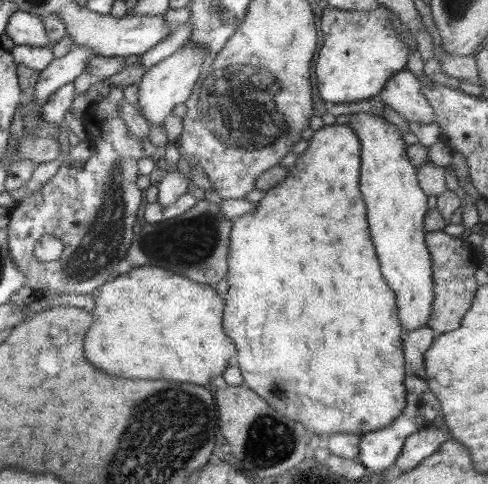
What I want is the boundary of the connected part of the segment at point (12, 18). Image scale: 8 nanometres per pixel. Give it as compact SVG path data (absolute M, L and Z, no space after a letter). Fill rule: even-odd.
M23 11L9 15L4 28L14 45L46 46L48 43L44 24L40 17Z

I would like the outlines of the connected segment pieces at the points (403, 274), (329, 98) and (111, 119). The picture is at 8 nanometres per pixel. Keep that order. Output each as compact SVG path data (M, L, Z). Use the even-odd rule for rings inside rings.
M351 113L347 123L360 144L359 190L366 206L366 220L371 242L381 264L385 284L391 288L403 331L427 326L433 302L431 261L424 243L423 219L427 195L419 188L416 168L406 155L407 145L401 131L383 117L368 113Z
M327 4L322 10L320 28L323 45L313 74L319 98L329 105L374 97L385 81L406 70L407 47L397 39L388 20L388 9L383 6L363 12L339 10Z
M111 86L105 99L93 103L86 111L86 117L97 126L96 130L87 130L87 142L94 153L81 168L69 164L59 165L51 178L40 185L32 193L24 197L11 208L8 213L6 237L9 256L15 269L23 272L25 284L23 287L32 289L33 293L45 295L91 295L105 280L116 278L116 268L125 259L132 241L133 222L137 214L137 206L141 204L141 191L135 185L137 180L136 162L143 157L151 157L155 151L148 139L139 141L127 135L125 125L117 114L119 104L123 100L121 86ZM43 234L58 238L63 243L61 256L52 263L37 262L33 256L33 244L39 242Z

